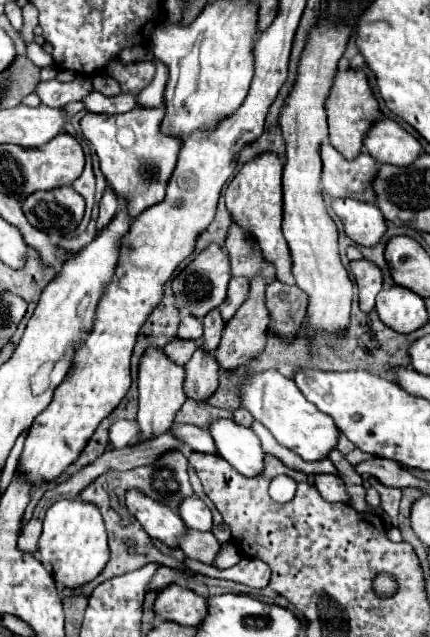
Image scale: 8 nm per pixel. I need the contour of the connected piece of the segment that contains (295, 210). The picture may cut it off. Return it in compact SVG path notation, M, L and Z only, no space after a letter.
M320 22L302 52L298 78L290 90L286 104L280 112L280 128L286 140L286 162L284 162L284 222L282 232L292 254L292 274L296 284L308 294L308 322L314 330L340 332L346 328L350 318L352 302L352 280L348 270L340 262L338 254L338 230L330 218L324 198L320 192L322 160L320 146L328 142L326 124L326 98L330 94L332 80L336 76L338 60L346 50L350 28L344 24L332 26Z

